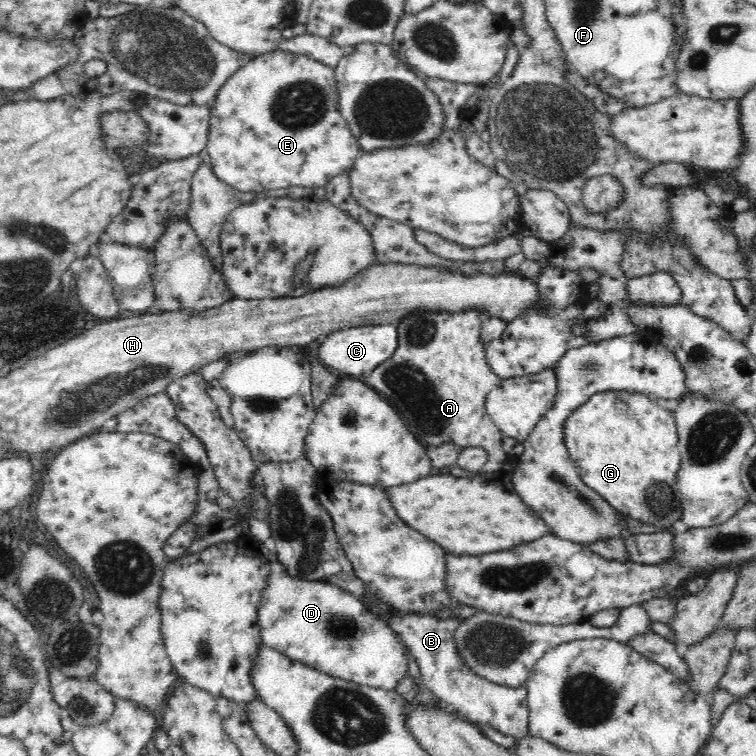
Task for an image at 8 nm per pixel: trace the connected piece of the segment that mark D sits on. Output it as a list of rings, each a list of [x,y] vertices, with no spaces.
[[[274,562],[258,605],[261,642],[292,660],[326,674],[360,685],[395,690],[400,680],[409,674],[406,649],[395,632],[358,597],[322,580],[304,580],[290,576],[280,562]]]

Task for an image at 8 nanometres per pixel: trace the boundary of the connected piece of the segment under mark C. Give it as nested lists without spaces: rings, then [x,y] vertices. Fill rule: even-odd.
[[[397,324],[368,325],[348,328],[330,333],[318,342],[318,358],[332,366],[334,370],[340,370],[344,374],[354,374],[354,378],[363,378],[360,374],[374,370],[379,364],[388,360],[398,346]]]

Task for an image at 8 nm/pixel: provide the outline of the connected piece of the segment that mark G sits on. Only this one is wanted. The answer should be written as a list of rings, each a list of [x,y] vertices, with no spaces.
[[[609,391],[606,393],[599,393],[598,395],[590,397],[590,400],[586,404],[582,404],[580,408],[576,408],[564,424],[564,443],[566,443],[566,448],[568,449],[570,458],[578,469],[578,474],[580,478],[584,481],[586,486],[589,486],[592,490],[595,490],[610,506],[614,507],[615,510],[621,512],[623,516],[628,518],[639,520],[644,524],[653,524],[658,526],[658,529],[672,529],[672,524],[676,520],[681,520],[682,516],[682,495],[678,490],[678,485],[676,482],[676,474],[680,470],[680,452],[677,447],[677,442],[679,441],[679,434],[677,433],[677,424],[675,423],[674,411],[666,405],[661,405],[661,403],[656,403],[649,398],[645,393],[628,392],[628,391]]]

